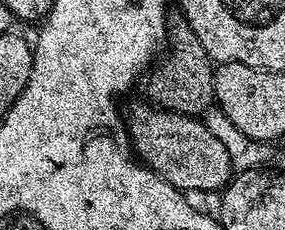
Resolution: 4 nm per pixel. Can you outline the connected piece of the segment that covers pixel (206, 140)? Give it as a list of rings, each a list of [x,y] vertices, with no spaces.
[[[141,100],[126,110],[126,129],[130,149],[149,170],[167,180],[175,190],[223,191],[233,177],[232,154],[216,134],[200,123],[199,117],[162,110],[155,104]]]

